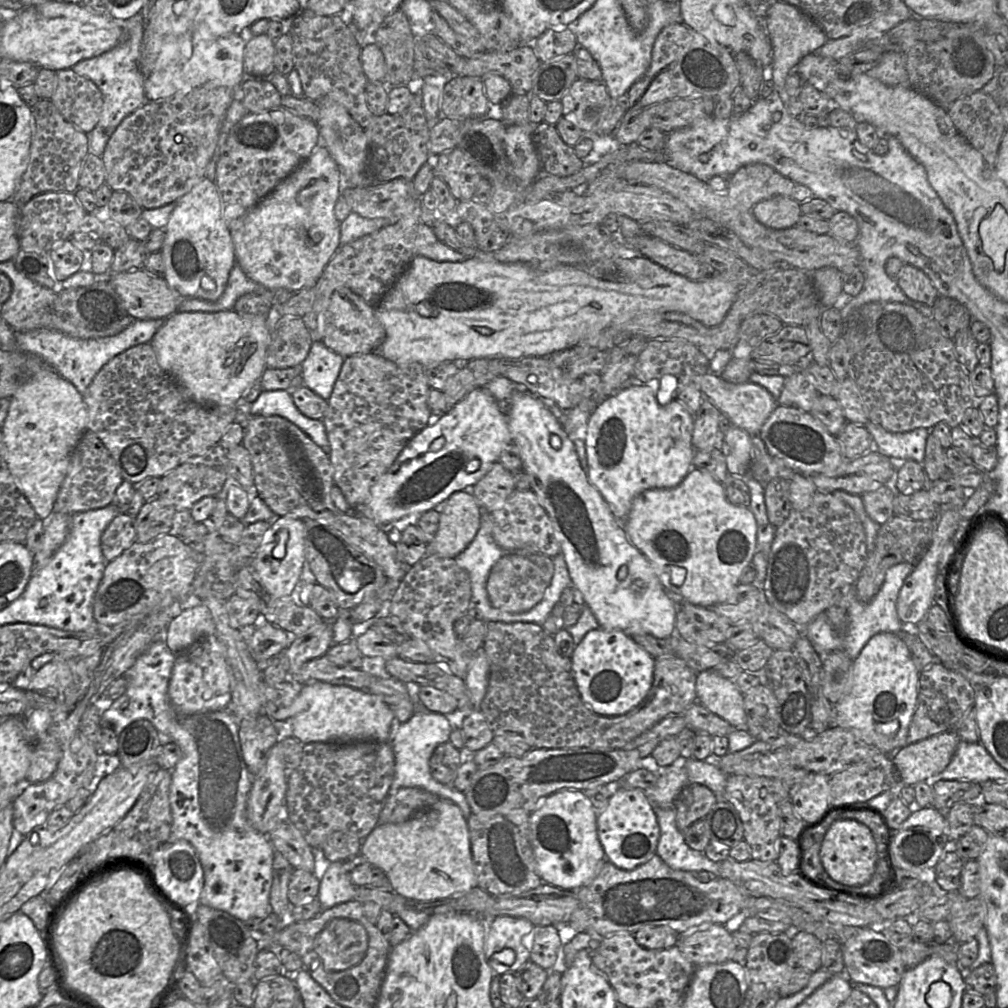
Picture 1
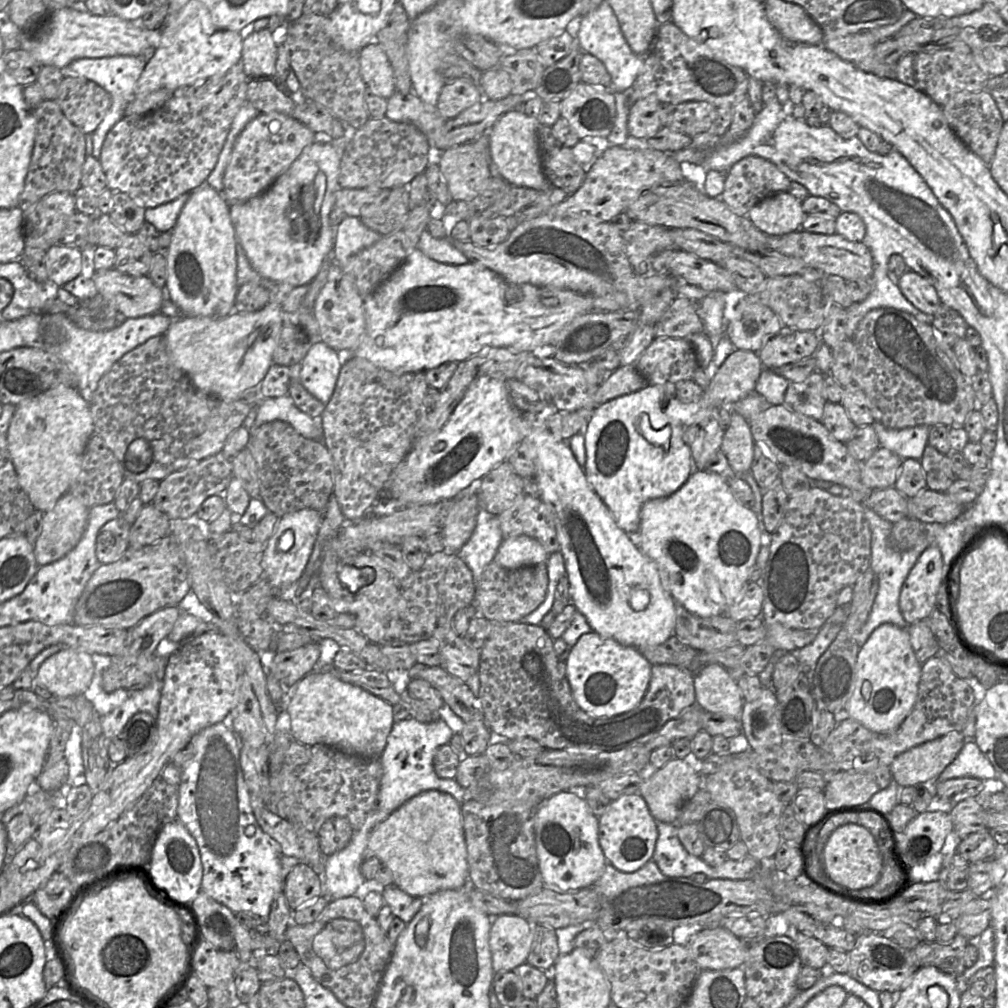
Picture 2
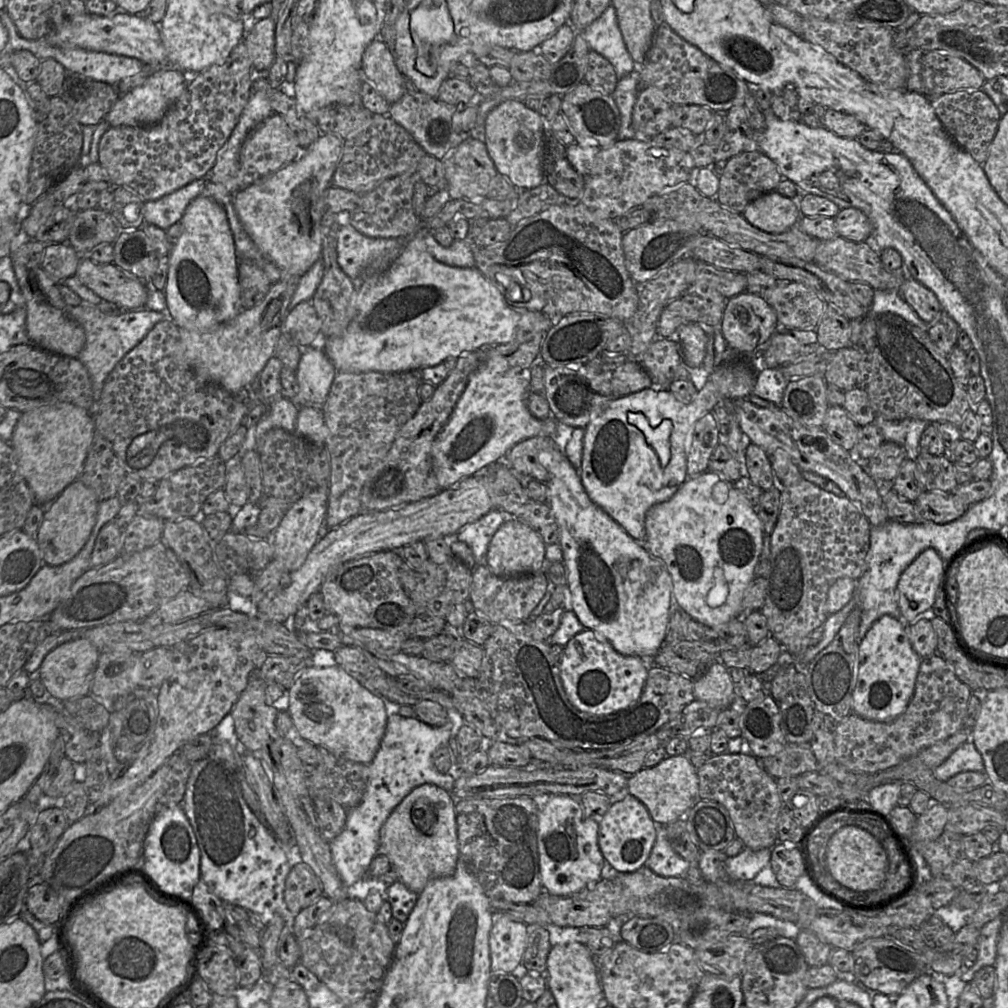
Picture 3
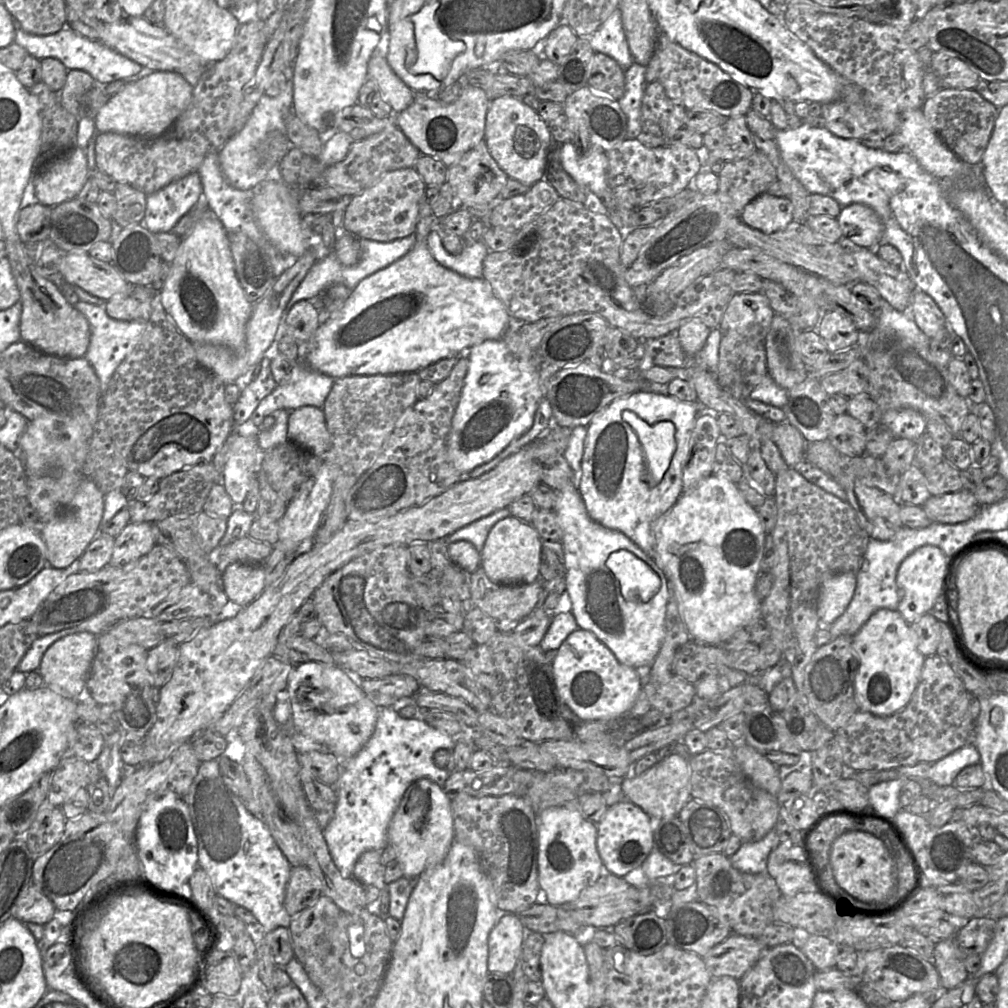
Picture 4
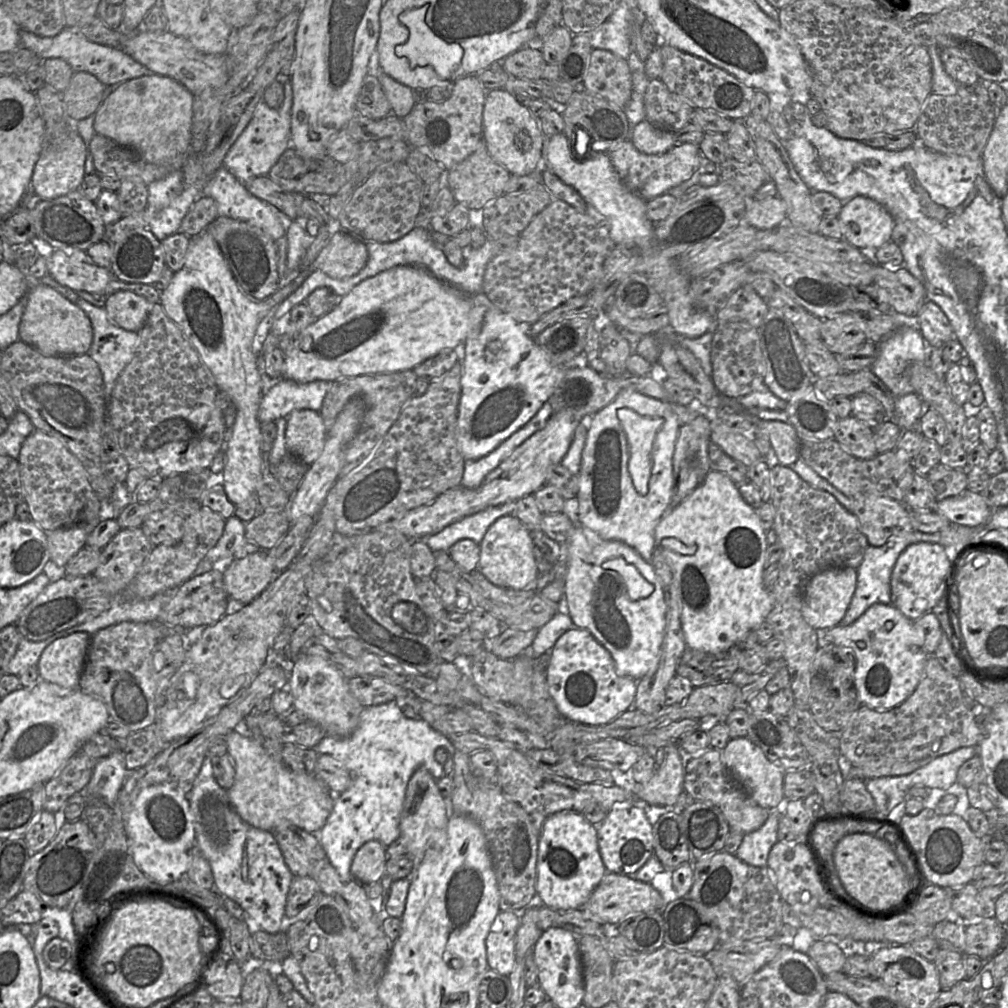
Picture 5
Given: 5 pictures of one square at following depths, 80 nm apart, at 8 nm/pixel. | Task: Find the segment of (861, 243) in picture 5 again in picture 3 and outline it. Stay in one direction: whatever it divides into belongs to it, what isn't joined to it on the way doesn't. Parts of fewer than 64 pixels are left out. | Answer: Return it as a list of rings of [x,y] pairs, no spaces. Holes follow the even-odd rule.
[[[840,209],[834,220],[838,236],[857,243],[871,241],[872,224],[860,209]]]

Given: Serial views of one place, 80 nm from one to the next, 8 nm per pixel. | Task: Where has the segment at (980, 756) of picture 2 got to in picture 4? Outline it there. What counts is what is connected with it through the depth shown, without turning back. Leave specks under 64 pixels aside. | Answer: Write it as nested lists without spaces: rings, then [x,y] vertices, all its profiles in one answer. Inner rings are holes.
[[[966,744],[932,763],[928,771],[928,778],[939,786],[951,786],[963,768],[978,763],[980,763],[978,750],[974,744]]]

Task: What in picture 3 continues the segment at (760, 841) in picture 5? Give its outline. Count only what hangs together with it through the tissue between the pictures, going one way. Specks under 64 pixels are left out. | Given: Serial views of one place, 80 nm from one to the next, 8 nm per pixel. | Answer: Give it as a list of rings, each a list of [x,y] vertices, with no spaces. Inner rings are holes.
[[[745,847],[738,855],[727,857],[725,872],[732,881],[752,881],[770,862],[771,848],[752,850]]]

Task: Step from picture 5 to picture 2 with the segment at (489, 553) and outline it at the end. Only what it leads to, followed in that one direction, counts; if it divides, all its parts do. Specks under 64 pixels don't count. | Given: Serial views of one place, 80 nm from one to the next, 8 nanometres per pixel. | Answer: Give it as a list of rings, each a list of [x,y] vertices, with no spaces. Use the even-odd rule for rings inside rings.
[[[519,535],[503,539],[493,562],[504,568],[516,569],[546,563],[548,556],[539,541]]]

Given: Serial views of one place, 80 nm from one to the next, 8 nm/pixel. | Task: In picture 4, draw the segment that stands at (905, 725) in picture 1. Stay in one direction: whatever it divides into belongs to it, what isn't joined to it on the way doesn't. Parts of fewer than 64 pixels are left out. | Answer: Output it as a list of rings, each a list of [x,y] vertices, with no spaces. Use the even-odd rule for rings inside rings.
[[[879,609],[852,636],[858,654],[858,669],[854,677],[855,700],[859,710],[877,716],[890,716],[904,709],[910,702],[921,678],[925,656],[917,646],[917,635],[897,610]]]

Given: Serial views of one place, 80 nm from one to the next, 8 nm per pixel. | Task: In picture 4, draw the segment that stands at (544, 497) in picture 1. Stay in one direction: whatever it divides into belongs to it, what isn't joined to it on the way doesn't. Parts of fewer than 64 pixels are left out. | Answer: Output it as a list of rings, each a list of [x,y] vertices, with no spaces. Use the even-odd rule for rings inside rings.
[[[576,483],[556,492],[554,512],[562,529],[566,591],[572,602],[571,613],[579,628],[591,631],[615,655],[618,661],[633,668],[650,667],[665,637],[666,608],[669,602],[669,581],[664,571],[626,535],[593,521]]]

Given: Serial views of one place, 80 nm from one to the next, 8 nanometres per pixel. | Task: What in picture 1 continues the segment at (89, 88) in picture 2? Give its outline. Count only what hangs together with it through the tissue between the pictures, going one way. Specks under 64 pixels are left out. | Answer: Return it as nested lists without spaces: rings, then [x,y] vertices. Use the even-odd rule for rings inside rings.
[[[71,68],[56,71],[57,88],[51,101],[74,127],[84,133],[97,125],[103,107],[99,88],[87,78],[79,76]]]

